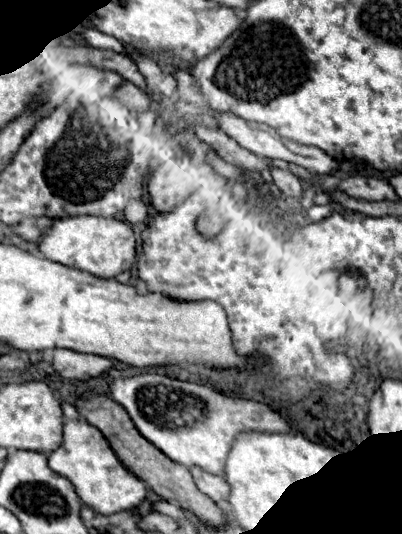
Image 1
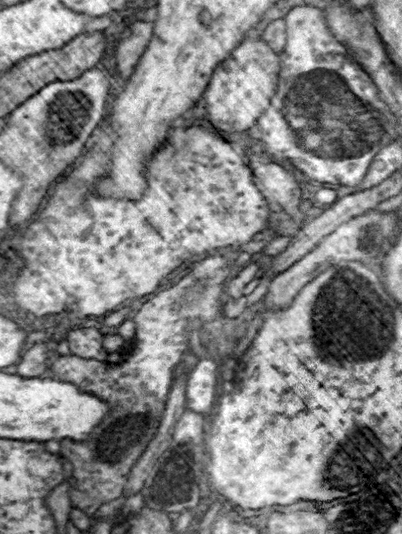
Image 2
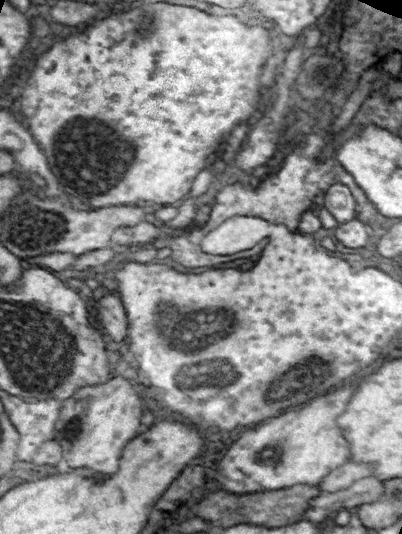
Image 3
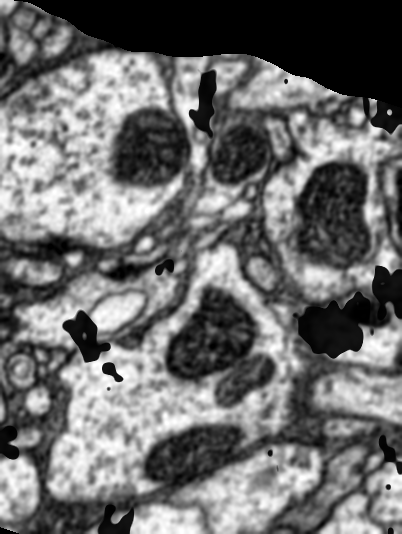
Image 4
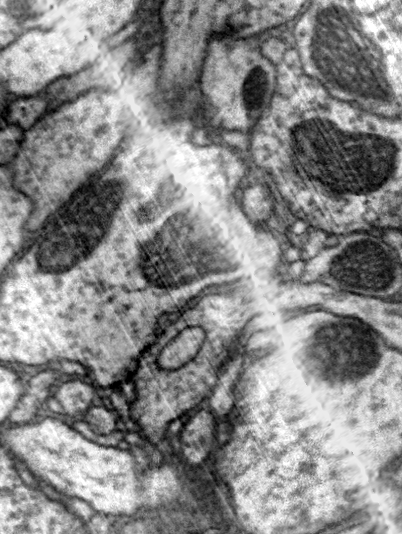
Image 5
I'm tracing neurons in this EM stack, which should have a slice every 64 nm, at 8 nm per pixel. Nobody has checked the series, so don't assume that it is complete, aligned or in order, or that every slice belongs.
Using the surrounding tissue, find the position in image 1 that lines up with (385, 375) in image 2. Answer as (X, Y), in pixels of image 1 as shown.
(304, 14)

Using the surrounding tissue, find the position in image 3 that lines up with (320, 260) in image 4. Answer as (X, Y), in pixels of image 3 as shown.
(64, 359)

